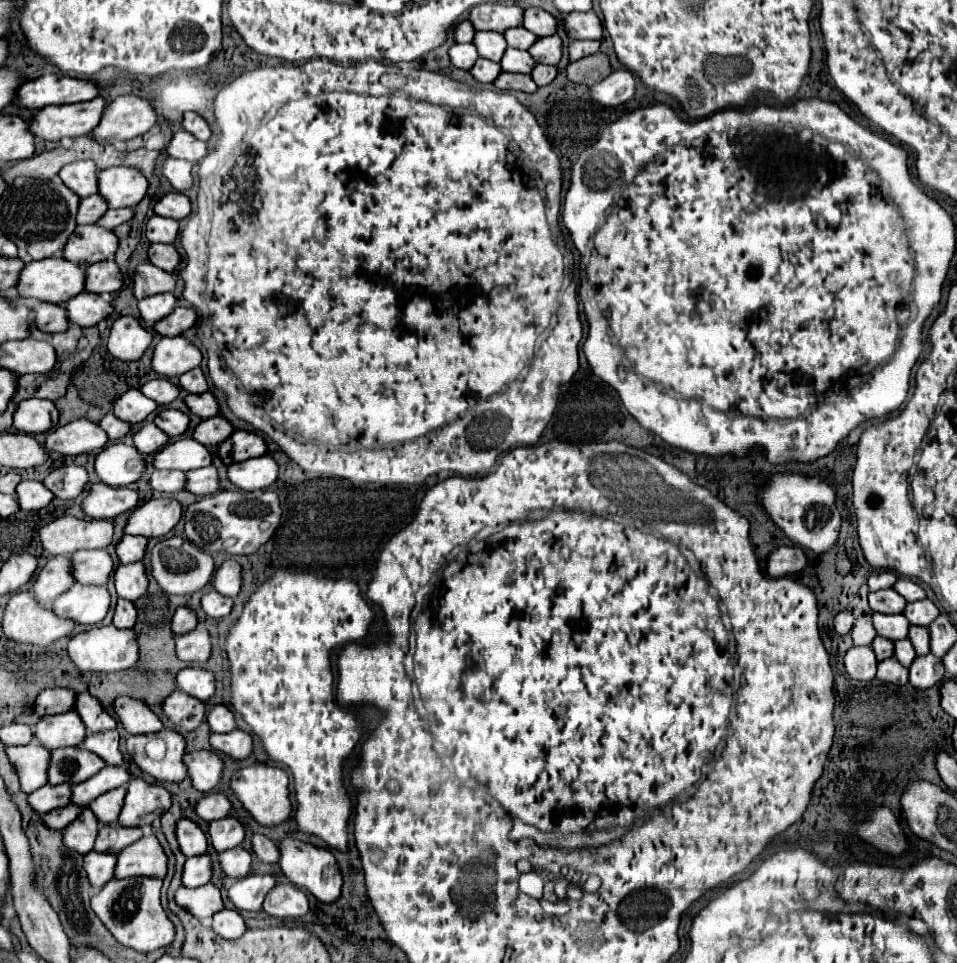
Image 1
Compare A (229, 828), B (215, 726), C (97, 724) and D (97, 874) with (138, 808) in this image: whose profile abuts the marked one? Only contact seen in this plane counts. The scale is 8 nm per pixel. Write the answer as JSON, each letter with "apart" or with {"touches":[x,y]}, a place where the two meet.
{"A":"apart","B":"apart","C":"apart","D":"apart"}

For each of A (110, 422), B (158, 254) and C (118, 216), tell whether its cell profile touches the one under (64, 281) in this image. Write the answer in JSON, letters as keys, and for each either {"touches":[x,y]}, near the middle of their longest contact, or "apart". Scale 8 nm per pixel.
{"A":"apart","B":"apart","C":"apart"}

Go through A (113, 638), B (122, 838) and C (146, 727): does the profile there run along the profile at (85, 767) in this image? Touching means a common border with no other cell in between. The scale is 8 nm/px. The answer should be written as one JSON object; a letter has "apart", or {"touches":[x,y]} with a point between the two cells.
{"A":"apart","B":"apart","C":"apart"}

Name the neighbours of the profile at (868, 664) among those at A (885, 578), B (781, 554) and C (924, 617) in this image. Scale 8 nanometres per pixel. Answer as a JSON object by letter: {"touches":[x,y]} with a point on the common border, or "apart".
{"A":"apart","B":"apart","C":"apart"}

